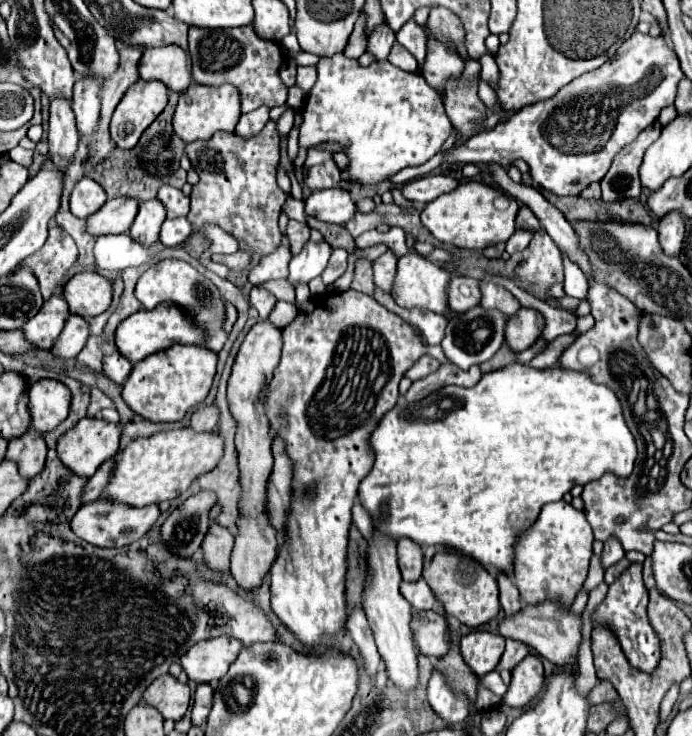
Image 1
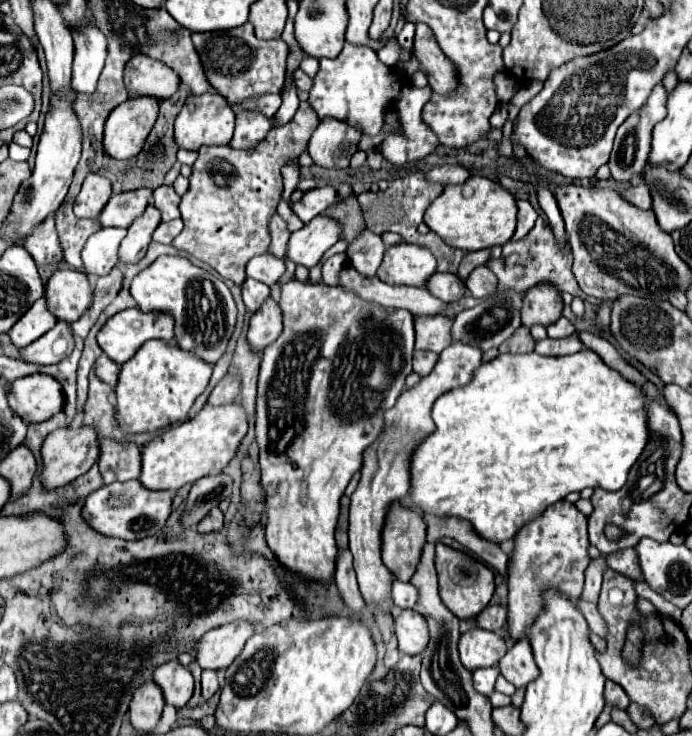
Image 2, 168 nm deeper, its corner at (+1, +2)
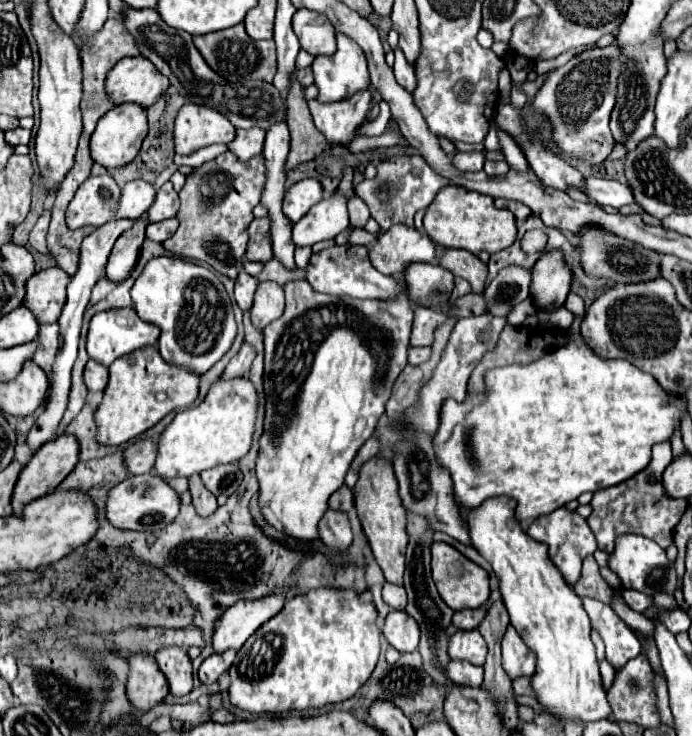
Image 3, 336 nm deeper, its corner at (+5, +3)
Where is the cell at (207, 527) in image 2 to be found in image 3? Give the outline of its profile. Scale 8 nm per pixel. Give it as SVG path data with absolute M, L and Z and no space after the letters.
M199 474L189 478L189 492L193 496L193 506L201 516L211 516L217 510L217 498L203 486Z

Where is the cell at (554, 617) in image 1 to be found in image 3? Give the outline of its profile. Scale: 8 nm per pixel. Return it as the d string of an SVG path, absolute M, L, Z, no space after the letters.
M481 606L481 608L475 608L475 610L459 610L453 614L453 626L459 628L459 630L475 630L479 626L479 622L483 620L487 608Z

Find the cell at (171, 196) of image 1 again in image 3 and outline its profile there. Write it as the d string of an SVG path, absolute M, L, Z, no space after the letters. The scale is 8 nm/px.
M165 182L155 196L155 204L149 208L149 222L161 222L173 218L179 210L179 196L171 182Z

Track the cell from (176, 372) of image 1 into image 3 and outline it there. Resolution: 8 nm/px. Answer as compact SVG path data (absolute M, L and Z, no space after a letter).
M155 346L139 348L117 358L109 366L109 382L103 400L95 410L97 442L103 446L119 446L155 426L165 414L193 404L199 390L199 374L187 368L167 364Z

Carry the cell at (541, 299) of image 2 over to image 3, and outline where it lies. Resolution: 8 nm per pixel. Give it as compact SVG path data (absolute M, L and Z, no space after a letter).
M543 252L533 266L531 296L539 308L557 308L571 290L571 272L563 264L563 252Z

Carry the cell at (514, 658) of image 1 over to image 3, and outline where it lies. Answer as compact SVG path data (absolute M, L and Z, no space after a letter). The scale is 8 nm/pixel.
M559 508L547 516L539 516L531 522L531 526L527 528L527 534L543 544L549 546L549 558L553 560L553 564L561 570L561 574L565 576L567 584L575 584L579 574L581 574L581 562L585 556L593 554L597 550L597 540L587 524L585 518L581 518L579 514L567 510L567 508Z

